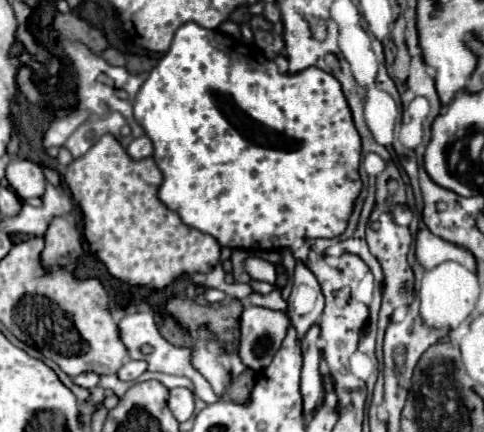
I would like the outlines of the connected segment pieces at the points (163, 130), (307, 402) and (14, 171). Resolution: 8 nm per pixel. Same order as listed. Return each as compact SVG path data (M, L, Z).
M195 22L183 24L173 38L173 44L169 52L163 54L159 64L151 70L149 78L143 82L135 96L133 104L135 120L141 124L145 134L151 138L155 146L155 162L163 174L163 182L159 186L159 200L177 212L181 220L197 228L209 236L213 236L221 246L227 248L241 248L241 250L285 250L295 244L297 238L337 238L345 232L349 214L353 210L353 202L361 192L361 178L359 178L359 160L361 160L361 138L353 126L351 110L347 106L347 100L341 92L341 84L327 72L311 66L297 74L281 74L275 66L275 62L267 60L261 50L255 50L251 46L243 46L241 40L225 36L217 30L207 30L197 26Z
M311 326L301 342L303 350L303 368L301 368L301 396L303 396L303 414L311 414L319 408L323 398L323 384L319 374L319 350L317 350L319 326Z
M15 158L9 162L5 178L21 200L37 198L45 190L45 176L41 172L41 166L23 158Z

